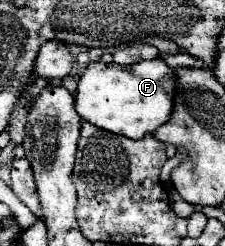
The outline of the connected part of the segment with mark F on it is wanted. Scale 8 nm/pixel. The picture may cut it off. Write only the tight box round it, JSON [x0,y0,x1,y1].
[76,57,176,139]

